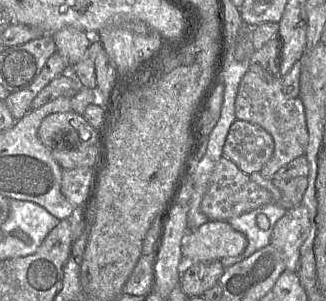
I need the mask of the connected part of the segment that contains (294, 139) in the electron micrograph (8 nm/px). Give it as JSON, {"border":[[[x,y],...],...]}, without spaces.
{"border":[[[248,70],[240,82],[235,100],[236,119],[261,126],[274,140],[272,157],[260,171],[268,180],[272,180],[281,167],[304,155],[309,141],[303,102],[299,97],[286,97],[282,92],[282,81],[279,76],[266,79]]]}

